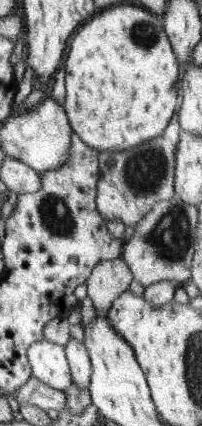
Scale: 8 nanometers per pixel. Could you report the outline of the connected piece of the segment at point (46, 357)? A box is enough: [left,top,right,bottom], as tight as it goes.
[28,338,72,391]

